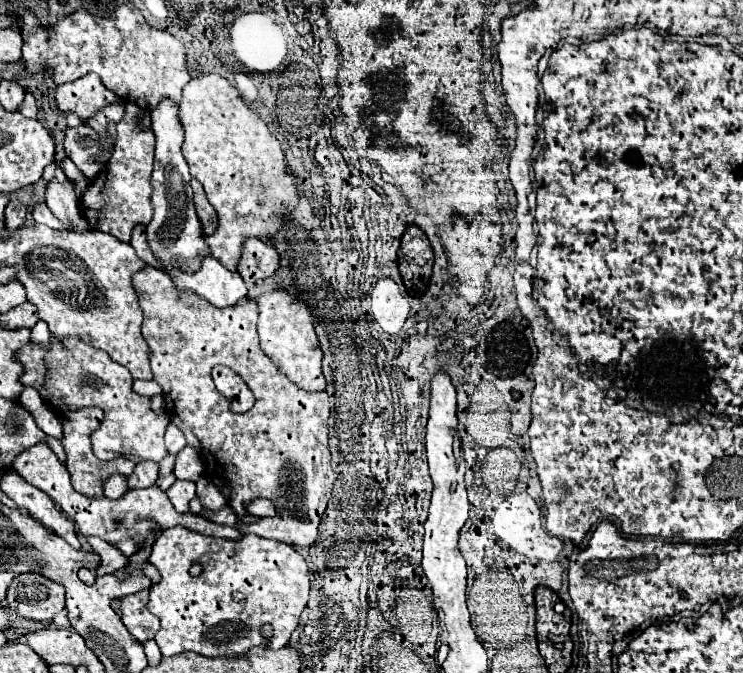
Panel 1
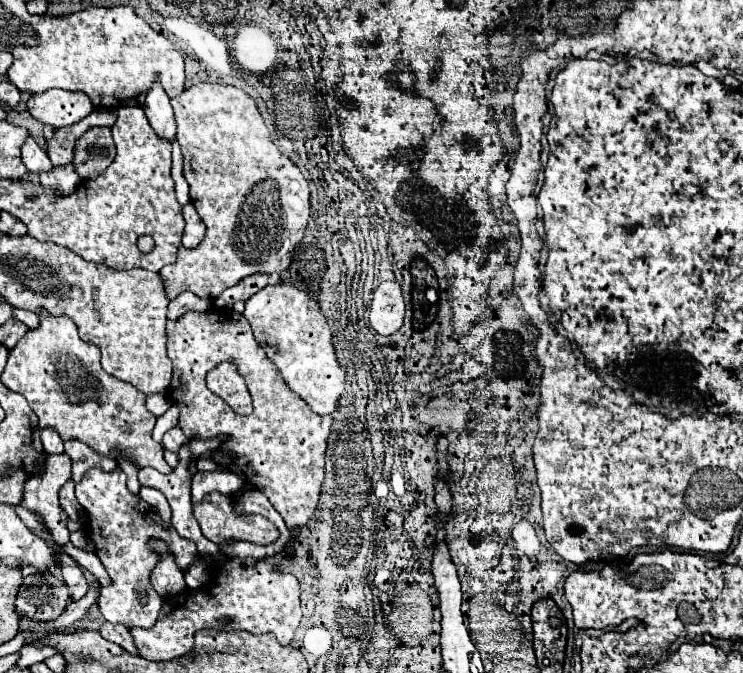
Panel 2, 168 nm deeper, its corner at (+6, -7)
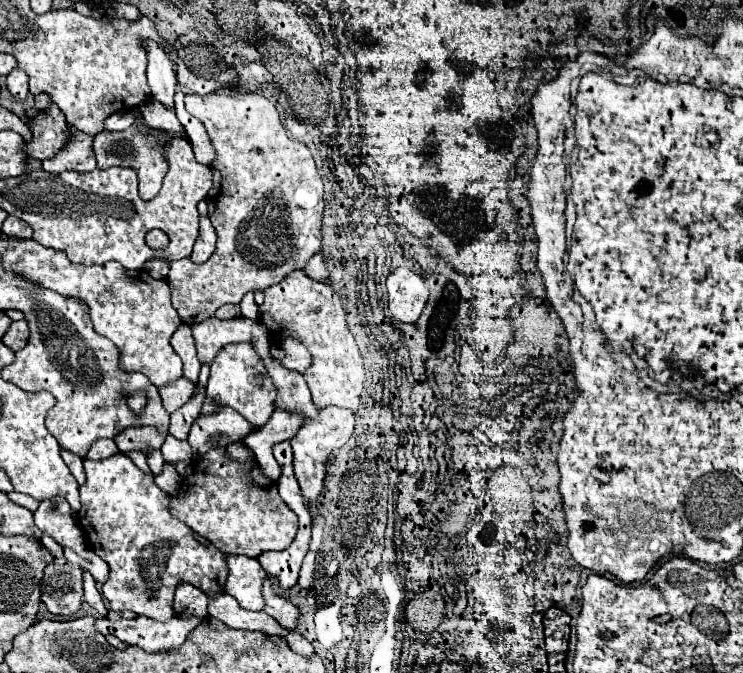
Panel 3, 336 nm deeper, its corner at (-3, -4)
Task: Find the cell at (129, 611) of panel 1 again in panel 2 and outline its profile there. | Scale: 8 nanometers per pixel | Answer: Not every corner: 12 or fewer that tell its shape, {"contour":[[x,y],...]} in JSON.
{"contour":[[89,469],[77,483],[85,533],[109,571],[109,623],[153,627],[157,539],[187,573],[193,541],[127,489]]}

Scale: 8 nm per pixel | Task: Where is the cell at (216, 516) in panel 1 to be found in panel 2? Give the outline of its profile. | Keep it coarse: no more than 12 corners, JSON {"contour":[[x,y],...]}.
{"contour":[[213,491],[193,515],[217,545],[271,545],[279,529],[263,515],[239,515],[235,497]]}

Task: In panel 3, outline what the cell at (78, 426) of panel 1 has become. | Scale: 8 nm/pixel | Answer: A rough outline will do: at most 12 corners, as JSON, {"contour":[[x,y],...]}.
{"contour":[[96,440],[86,458],[102,460],[116,452],[114,440]]}

